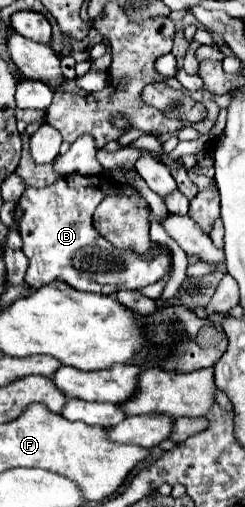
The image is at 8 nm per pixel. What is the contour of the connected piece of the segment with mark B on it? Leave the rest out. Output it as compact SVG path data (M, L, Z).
M71 174L69 178L61 178L53 186L39 190L27 188L23 192L19 204L25 214L19 232L23 238L23 252L29 258L29 272L25 280L31 288L37 290L53 280L63 280L77 290L115 294L125 288L139 290L167 276L171 268L169 254L161 254L161 250L151 250L149 254L141 256L133 250L115 248L97 234L91 224L91 216L95 206L107 194L103 186L109 186L109 192L123 194L123 190L113 180L101 174Z

